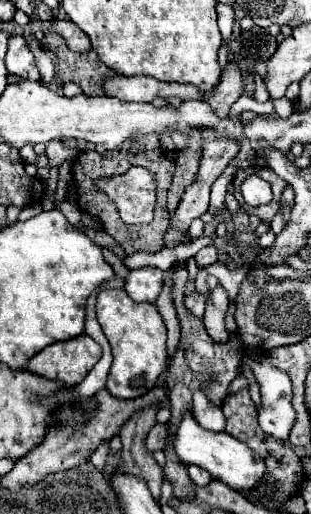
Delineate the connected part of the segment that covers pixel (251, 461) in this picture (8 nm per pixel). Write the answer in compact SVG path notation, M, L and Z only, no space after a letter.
M186 411L182 421L176 425L176 437L174 437L172 445L182 463L186 463L186 465L194 463L194 465L206 469L212 477L224 481L228 487L234 487L236 491L242 489L242 493L246 493L246 489L252 489L256 485L258 477L262 477L262 473L266 473L266 467L262 465L262 457L258 457L250 447L246 447L236 437L230 437L226 431L214 433L214 431L204 429L190 411Z

